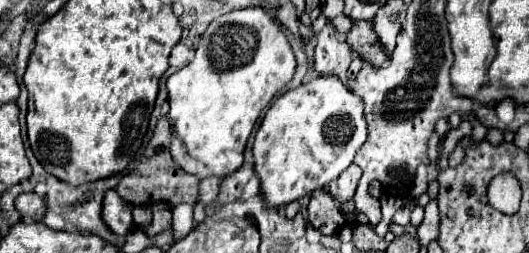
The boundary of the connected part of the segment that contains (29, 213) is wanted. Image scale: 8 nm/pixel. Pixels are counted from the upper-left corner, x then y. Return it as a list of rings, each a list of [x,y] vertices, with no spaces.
[[[22,193],[16,199],[16,209],[26,221],[42,221],[46,213],[46,203],[36,193]]]

